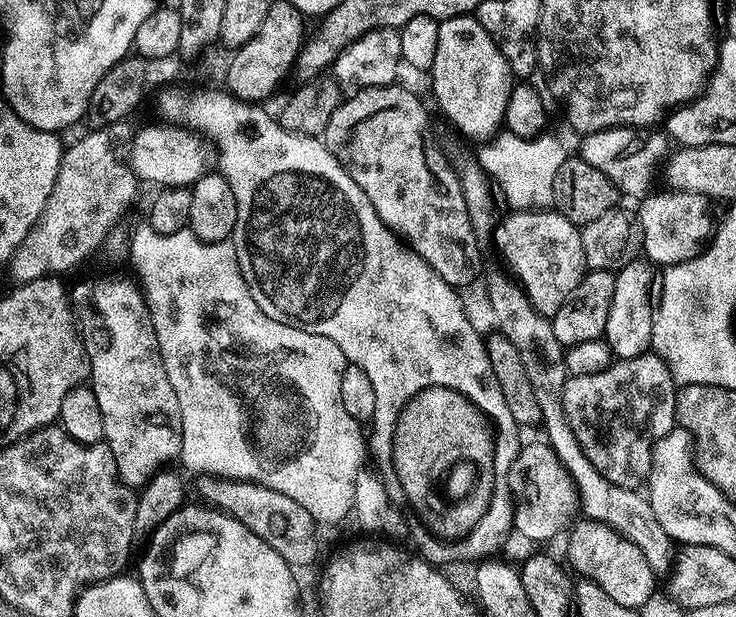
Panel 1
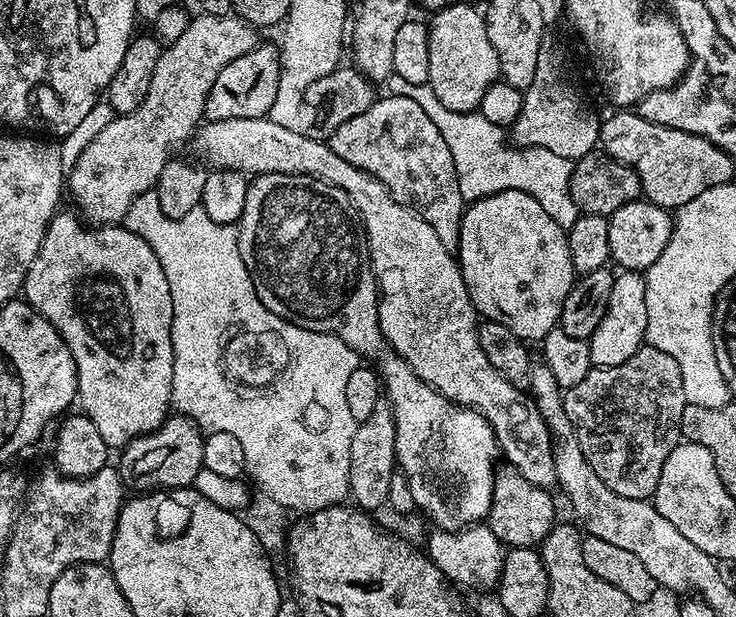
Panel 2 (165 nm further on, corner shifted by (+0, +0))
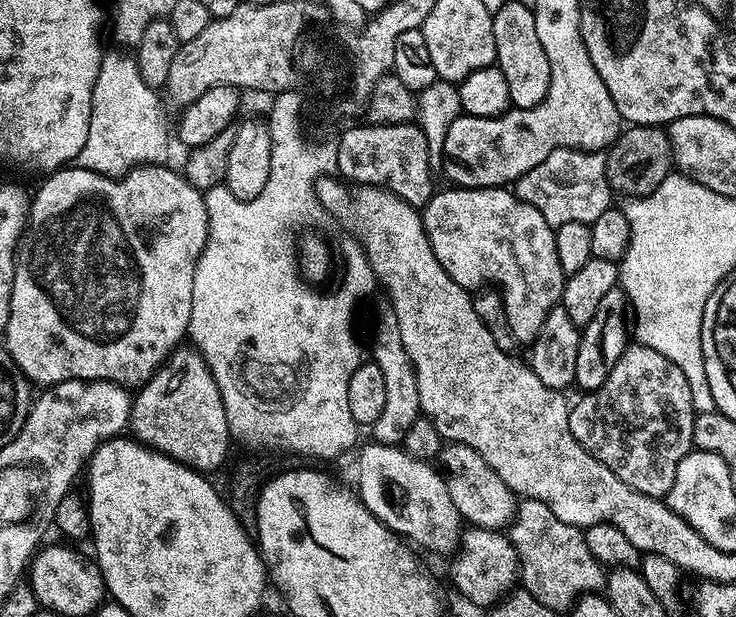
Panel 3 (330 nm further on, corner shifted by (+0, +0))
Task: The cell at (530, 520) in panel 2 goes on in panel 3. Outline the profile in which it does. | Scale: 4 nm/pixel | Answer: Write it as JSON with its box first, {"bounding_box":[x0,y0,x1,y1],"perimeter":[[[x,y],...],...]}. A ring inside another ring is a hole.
{"bounding_box":[439,443,518,530],"perimeter":[[[445,443],[440,450],[439,463],[444,463],[450,498],[458,510],[461,521],[467,522],[473,528],[490,528],[504,530],[516,518],[518,497],[515,492],[490,470],[490,466],[478,454],[478,450],[470,450],[465,444]]]}

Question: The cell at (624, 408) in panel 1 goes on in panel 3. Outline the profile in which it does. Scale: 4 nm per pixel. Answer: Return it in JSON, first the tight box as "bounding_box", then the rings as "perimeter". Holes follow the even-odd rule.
{"bounding_box":[568,342,698,497],"perimeter":[[[632,342],[620,355],[618,362],[614,362],[614,370],[610,370],[610,374],[606,374],[606,382],[602,382],[602,386],[598,386],[593,392],[584,392],[581,397],[581,400],[577,404],[573,403],[568,410],[570,430],[574,434],[576,441],[595,460],[602,462],[602,466],[606,466],[614,475],[622,478],[622,482],[626,482],[626,486],[630,486],[647,496],[667,497],[670,486],[674,486],[674,474],[678,470],[678,462],[682,462],[682,458],[693,451],[692,435],[694,434],[694,422],[698,415],[694,402],[690,398],[690,386],[686,382],[684,375],[682,375],[682,370],[678,370],[678,366],[674,366],[674,362],[670,362],[670,358],[658,354],[658,350],[650,350],[650,346],[642,346]]]}

